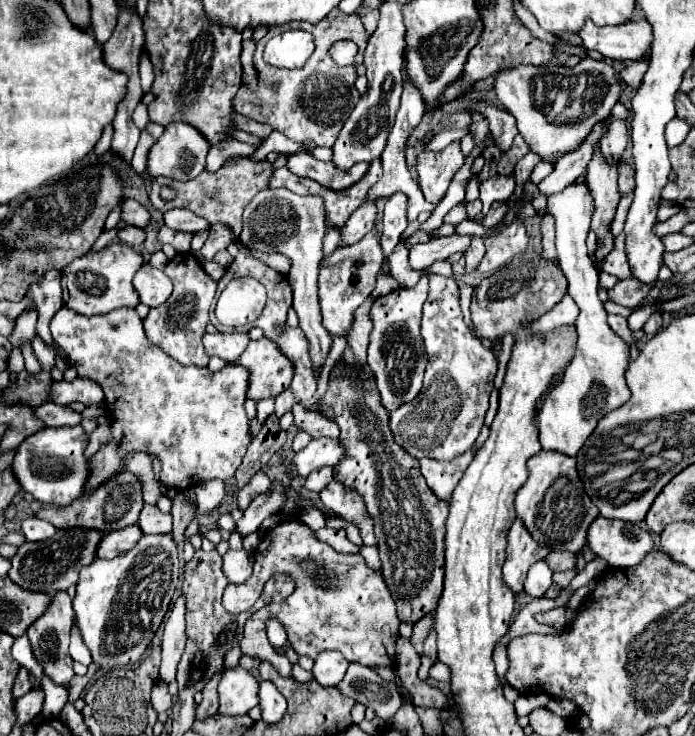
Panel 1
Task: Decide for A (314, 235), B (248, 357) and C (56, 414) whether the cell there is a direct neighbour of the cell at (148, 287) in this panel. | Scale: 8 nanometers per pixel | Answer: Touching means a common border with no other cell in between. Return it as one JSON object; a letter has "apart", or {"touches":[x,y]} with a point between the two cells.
{"A":"apart","B":"apart","C":"apart"}

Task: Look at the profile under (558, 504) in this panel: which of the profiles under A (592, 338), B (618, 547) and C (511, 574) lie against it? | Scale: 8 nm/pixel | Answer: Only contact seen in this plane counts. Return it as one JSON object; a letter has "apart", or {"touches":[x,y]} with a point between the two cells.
{"A":{"touches":[558,452]},"B":{"touches":[587,528]},"C":{"touches":[531,534]}}

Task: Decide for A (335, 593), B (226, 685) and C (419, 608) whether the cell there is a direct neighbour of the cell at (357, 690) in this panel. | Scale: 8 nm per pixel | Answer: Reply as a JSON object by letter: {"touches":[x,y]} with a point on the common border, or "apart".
{"A":{"touches":[361,664]},"B":"apart","C":"apart"}

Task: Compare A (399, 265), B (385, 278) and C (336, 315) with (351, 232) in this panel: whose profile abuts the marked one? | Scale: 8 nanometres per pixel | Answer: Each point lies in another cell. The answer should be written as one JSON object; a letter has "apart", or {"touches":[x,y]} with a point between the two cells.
{"A":"apart","B":"apart","C":{"touches":[359,241]}}

